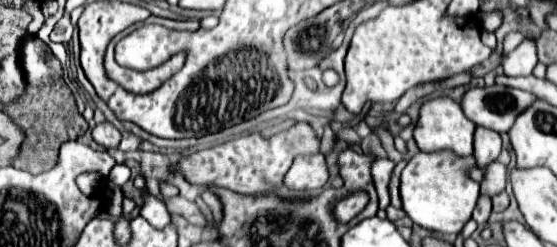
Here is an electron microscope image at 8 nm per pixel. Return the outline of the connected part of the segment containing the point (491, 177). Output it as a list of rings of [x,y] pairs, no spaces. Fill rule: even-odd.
[[[495,161],[493,165],[487,167],[485,177],[480,184],[480,191],[487,197],[493,197],[501,191],[505,191],[505,183],[507,183],[507,167],[499,161]]]

